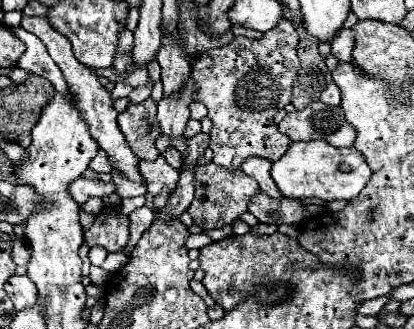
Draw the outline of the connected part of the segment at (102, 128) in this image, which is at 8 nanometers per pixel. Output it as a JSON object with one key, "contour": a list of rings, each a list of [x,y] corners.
{"contour":[[[23,17],[23,19],[21,19],[21,27],[23,27],[25,31],[35,33],[35,35],[45,43],[45,47],[47,47],[51,59],[57,63],[57,67],[63,71],[63,75],[65,75],[65,79],[67,79],[69,91],[73,93],[73,101],[77,103],[77,109],[79,109],[79,113],[81,113],[81,119],[89,125],[89,133],[91,133],[91,137],[97,141],[97,145],[107,153],[107,159],[109,159],[109,163],[113,165],[113,169],[117,169],[117,171],[119,171],[121,175],[125,175],[129,181],[135,181],[135,183],[145,185],[145,179],[141,177],[141,173],[139,173],[139,169],[137,169],[139,157],[131,151],[131,147],[127,145],[127,141],[125,141],[125,137],[121,135],[121,129],[119,129],[119,125],[117,125],[117,115],[119,115],[119,113],[117,113],[115,107],[113,107],[111,91],[107,91],[107,89],[101,87],[97,73],[95,73],[93,69],[81,65],[81,63],[75,59],[75,55],[73,55],[73,51],[71,51],[69,39],[63,37],[61,33],[57,33],[57,31],[49,25],[49,21],[47,21],[45,17]]]}

